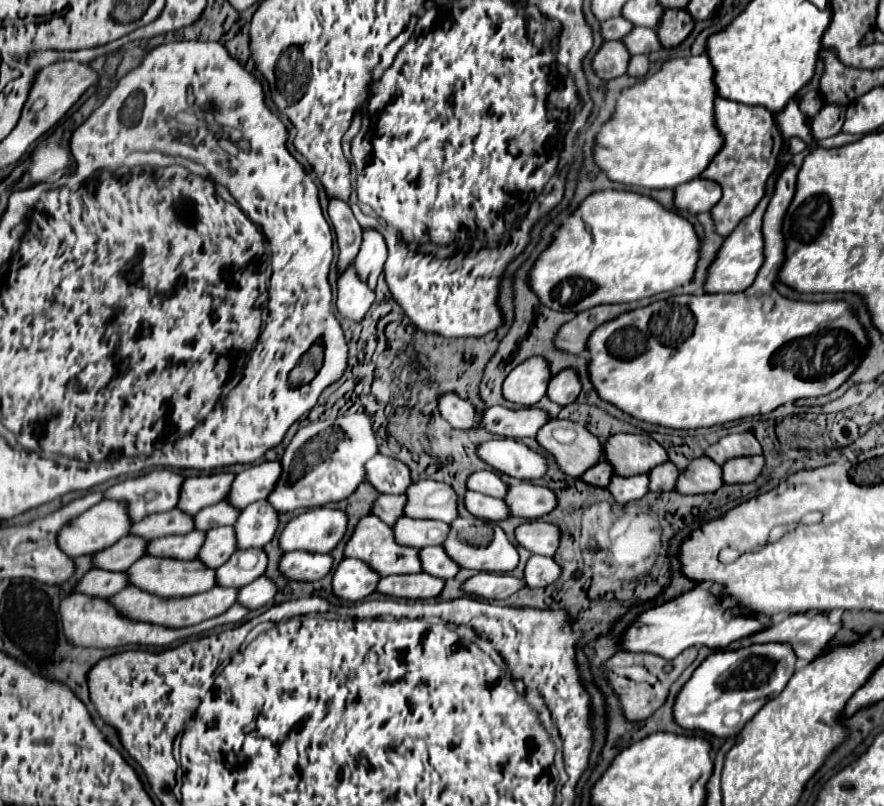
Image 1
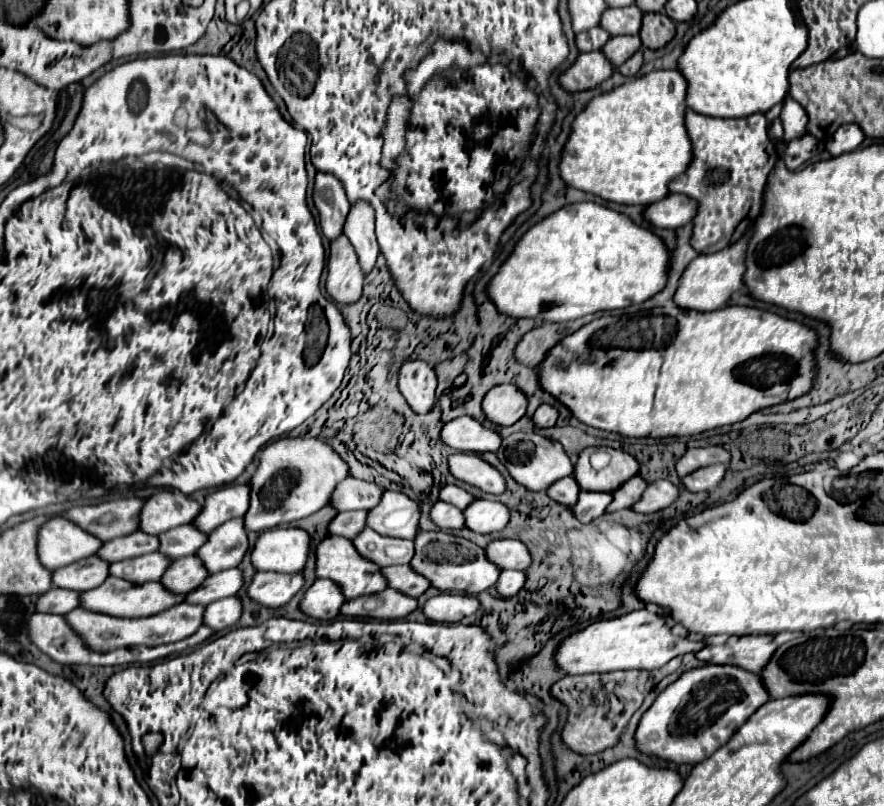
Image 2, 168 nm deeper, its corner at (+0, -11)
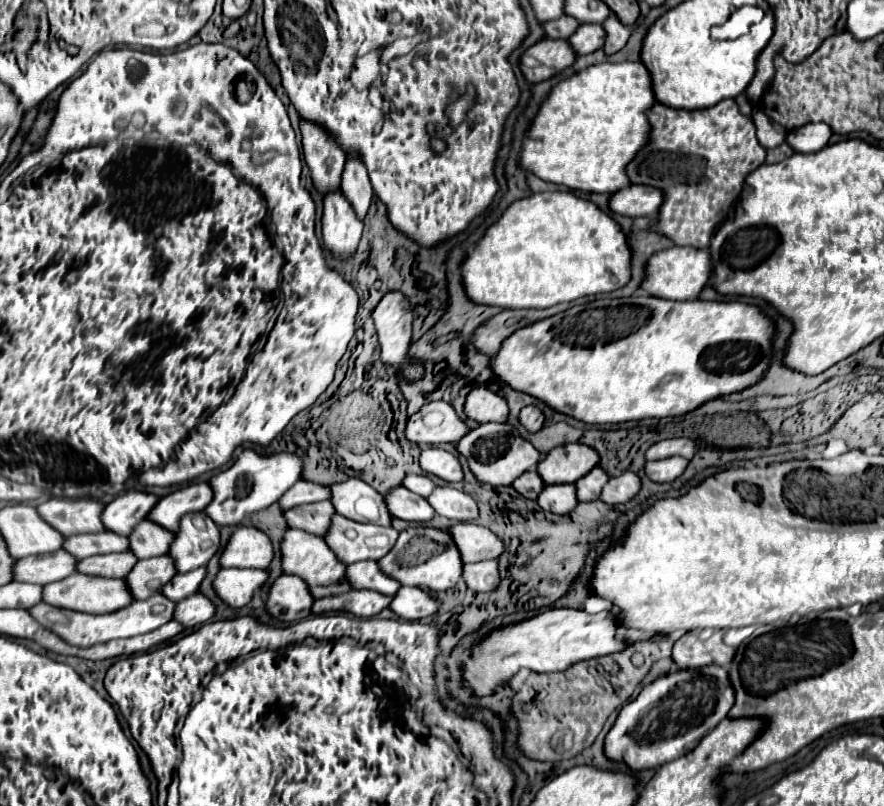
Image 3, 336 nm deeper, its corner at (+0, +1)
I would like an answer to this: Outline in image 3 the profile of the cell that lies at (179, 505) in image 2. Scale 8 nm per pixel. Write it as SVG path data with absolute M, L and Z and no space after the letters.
M129 489L123 495L115 497L101 511L101 523L105 531L129 535L133 527L147 517L147 511L151 511L151 503L155 503L155 499L157 495L149 495L135 489Z

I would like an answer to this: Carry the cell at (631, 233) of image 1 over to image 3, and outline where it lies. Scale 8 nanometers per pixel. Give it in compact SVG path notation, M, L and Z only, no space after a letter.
M571 191L535 193L513 201L499 221L487 227L485 235L469 249L461 263L461 275L465 295L473 303L501 309L545 309L585 295L609 293L623 287L629 277L627 237L609 213L601 211L591 201L575 197Z

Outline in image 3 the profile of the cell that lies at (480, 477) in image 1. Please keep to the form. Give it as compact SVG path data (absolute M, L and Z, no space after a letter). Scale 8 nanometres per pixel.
M407 475L407 477L401 481L401 485L403 485L405 489L421 495L421 497L429 495L429 493L437 487L427 475Z

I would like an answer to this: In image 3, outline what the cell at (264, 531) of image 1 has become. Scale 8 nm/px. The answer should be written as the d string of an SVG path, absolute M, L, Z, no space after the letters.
M187 513L169 545L167 555L173 559L177 573L203 567L219 551L219 527L203 513Z

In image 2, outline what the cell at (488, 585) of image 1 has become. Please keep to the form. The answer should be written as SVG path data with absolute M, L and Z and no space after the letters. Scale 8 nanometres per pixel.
M441 593L429 599L423 607L425 617L435 623L457 623L481 609L481 601L467 593Z

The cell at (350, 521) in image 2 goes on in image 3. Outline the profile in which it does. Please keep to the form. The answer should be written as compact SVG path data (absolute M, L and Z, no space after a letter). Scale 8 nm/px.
M327 501L297 505L283 513L289 529L301 529L301 531L307 531L313 535L323 535L327 531L331 515L333 515L331 503L327 503Z

